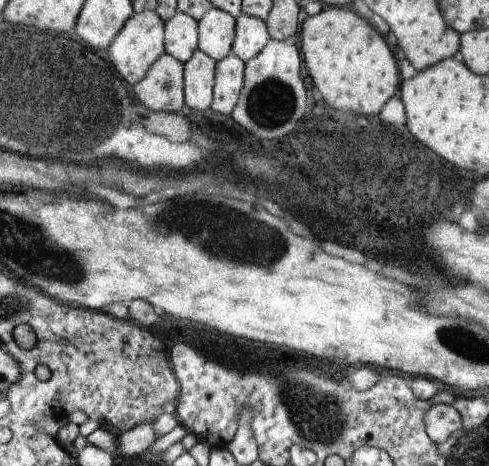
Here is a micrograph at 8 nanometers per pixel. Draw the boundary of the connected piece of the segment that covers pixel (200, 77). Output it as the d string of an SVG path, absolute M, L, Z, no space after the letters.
M200 48L184 68L186 105L193 110L212 108L216 83L216 60Z

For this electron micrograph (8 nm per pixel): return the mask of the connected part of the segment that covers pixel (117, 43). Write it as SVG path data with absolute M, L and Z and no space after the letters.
M156 10L135 13L108 50L121 78L127 84L135 86L148 75L151 67L166 53L166 22Z

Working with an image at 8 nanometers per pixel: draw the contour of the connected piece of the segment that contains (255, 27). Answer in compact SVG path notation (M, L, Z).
M242 13L236 22L236 39L232 52L245 62L259 56L272 36L268 24L257 17Z

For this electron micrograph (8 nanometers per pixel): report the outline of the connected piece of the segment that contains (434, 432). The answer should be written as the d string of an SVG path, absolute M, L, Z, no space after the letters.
M443 403L429 408L424 414L424 431L437 443L443 442L460 427L460 413Z

